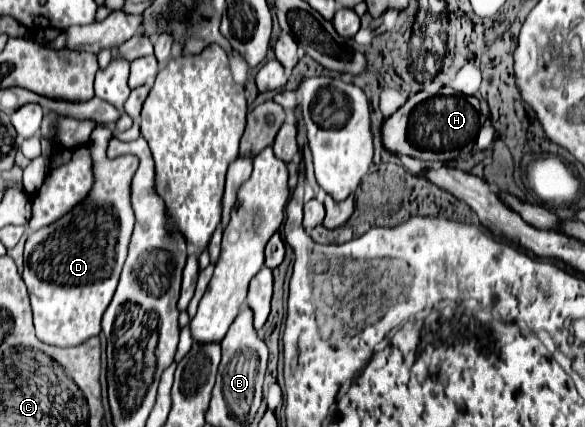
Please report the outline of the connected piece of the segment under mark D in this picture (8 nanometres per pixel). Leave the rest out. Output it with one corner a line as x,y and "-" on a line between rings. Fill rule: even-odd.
97,128
91,134
91,154
95,158
95,186
87,198
87,202
79,204
75,210
65,214
61,220
53,222
47,228
41,228
33,234
29,234
25,244
25,270
23,280
29,288
31,296
31,308
33,308
33,322
37,330
37,338
51,346
79,346
91,336
101,334
101,318
113,298
113,292
119,282
121,266
127,256
127,244
129,236
133,232
133,210
129,202
129,184
137,170
139,160
135,156
121,156
115,160
109,160
105,156
107,144
111,140
109,128

